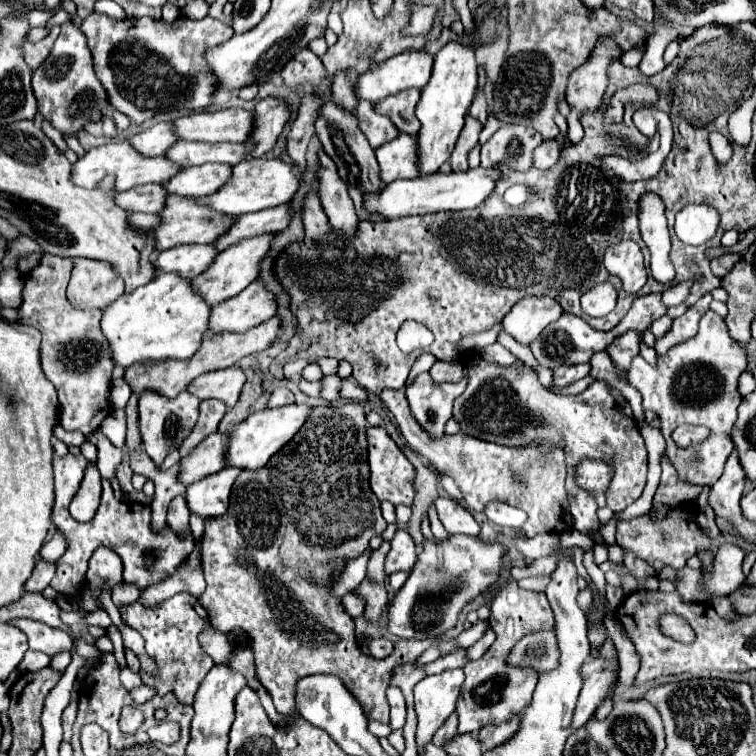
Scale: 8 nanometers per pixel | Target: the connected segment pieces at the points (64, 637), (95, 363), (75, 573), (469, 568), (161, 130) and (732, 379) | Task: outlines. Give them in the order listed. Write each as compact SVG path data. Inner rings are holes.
M15 620L13 624L27 634L31 650L41 650L47 656L55 656L63 650L71 651L73 642L71 642L69 634L65 634L63 630L51 628L43 622L35 622L35 620Z
M45 254L35 270L25 278L23 304L19 308L23 324L35 326L43 334L41 342L41 366L47 380L57 388L61 414L59 424L65 430L79 430L83 436L99 430L101 422L111 414L111 374L115 362L111 362L111 350L107 350L107 338L99 330L103 310L75 310L65 298L65 288L71 277L73 262L68 258Z
M73 454L53 460L53 472L55 472L53 522L59 530L59 534L67 540L67 552L55 562L57 572L55 572L55 578L51 580L51 588L69 598L77 598L81 592L81 584L85 584L87 560L99 546L107 546L119 554L119 558L123 560L123 582L125 584L133 584L137 588L147 588L147 586L153 586L153 584L161 582L163 578L171 576L193 550L191 530L187 530L187 534L183 534L183 536L175 536L175 532L169 526L155 532L151 526L151 508L137 504L137 502L129 502L129 500L117 500L105 478L101 480L103 496L101 496L101 506L99 506L95 518L81 524L69 516L67 508L71 502L71 494L77 492L87 466L89 466L87 458L73 456ZM147 552L151 552L155 556L155 562L149 568L143 562Z
M451 536L443 542L423 542L419 562L403 588L387 604L387 628L399 638L441 638L455 626L461 608L487 590L499 576L505 548L483 544L471 536Z
M161 122L161 124L151 126L149 130L133 136L131 144L137 152L141 152L145 156L161 156L177 140L179 138L175 138L175 134L171 134L171 122Z
M707 310L703 314L697 336L675 346L665 356L657 356L657 366L649 366L641 356L633 358L631 384L641 392L643 408L659 416L661 432L667 440L665 456L677 470L679 480L695 486L707 486L719 480L725 460L733 450L731 430L735 426L737 406L741 404L741 396L737 392L737 378L745 368L745 348L729 336L725 320L713 310ZM681 424L705 426L711 430L711 436L697 446L681 448L671 438L673 430ZM687 452L701 454L701 464L697 468L691 468L687 464Z

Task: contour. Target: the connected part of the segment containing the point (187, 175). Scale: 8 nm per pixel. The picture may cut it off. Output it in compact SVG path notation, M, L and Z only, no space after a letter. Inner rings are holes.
M203 164L203 166L189 166L183 168L177 176L173 176L165 188L169 194L205 198L207 194L215 194L219 186L227 184L231 178L231 166L227 164Z

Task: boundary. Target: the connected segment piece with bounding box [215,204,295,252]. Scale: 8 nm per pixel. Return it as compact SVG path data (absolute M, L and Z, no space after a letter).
M283 204L283 206L275 206L275 208L267 208L267 210L259 210L255 214L245 214L239 216L237 222L233 224L231 230L227 230L227 234L223 234L215 246L219 252L223 252L225 248L229 248L231 244L255 236L255 234L263 234L263 232L279 232L285 230L293 218L293 208L291 204Z

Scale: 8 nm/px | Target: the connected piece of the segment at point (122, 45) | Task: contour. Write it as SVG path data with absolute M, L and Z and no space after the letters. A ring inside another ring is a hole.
M91 14L83 20L81 32L87 36L89 50L95 60L95 74L105 86L111 106L129 116L135 124L143 124L145 120L161 112L205 110L209 106L211 94L215 92L215 78L211 76L207 62L203 60L203 52L205 48L217 46L233 36L233 30L229 26L211 16L205 16L203 20L189 20L185 16L179 16L173 24L167 24L163 20L153 20L147 16L115 20L103 14Z

